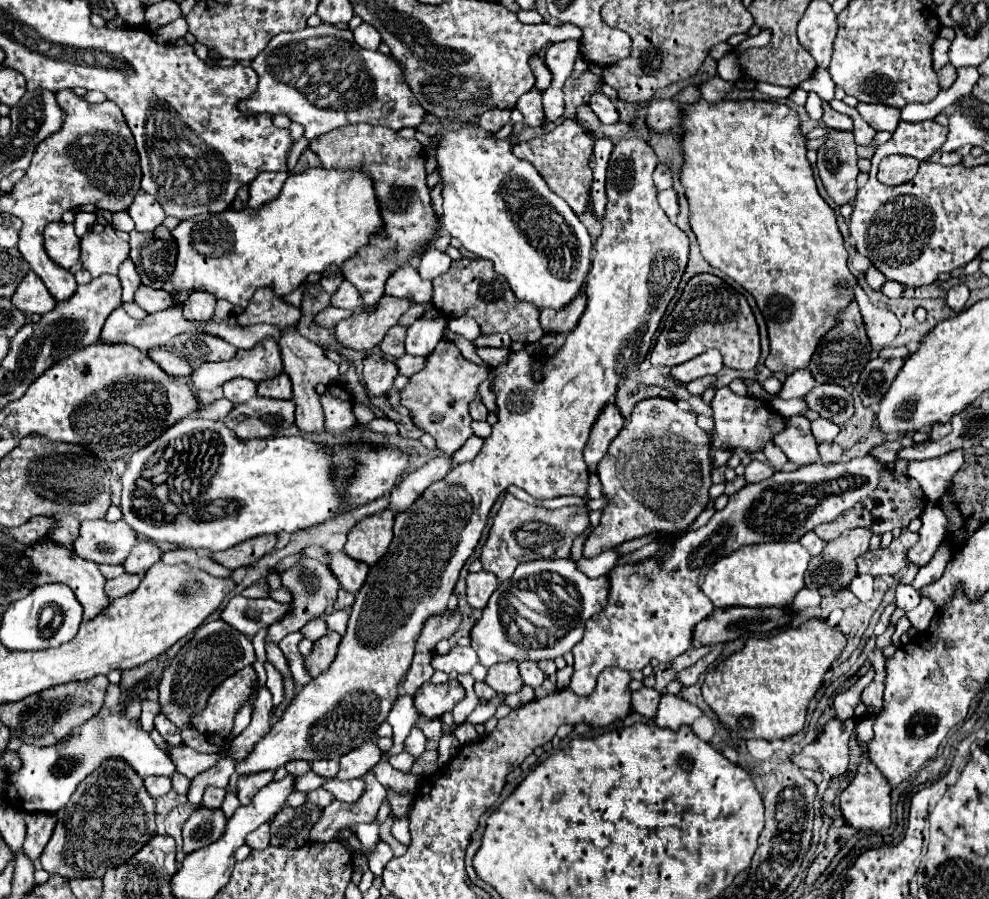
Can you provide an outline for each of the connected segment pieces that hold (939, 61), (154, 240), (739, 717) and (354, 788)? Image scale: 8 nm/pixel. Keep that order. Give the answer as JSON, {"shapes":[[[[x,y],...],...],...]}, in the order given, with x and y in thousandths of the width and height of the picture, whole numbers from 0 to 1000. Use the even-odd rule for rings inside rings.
{"shapes":[[[[947,42],[947,47],[943,49],[943,76],[945,76],[945,78],[949,78],[953,71],[960,69],[960,65],[958,65],[960,49],[962,49],[962,47],[956,44],[956,42]]],[[[167,251],[155,258],[132,258],[132,289],[143,307],[143,314],[153,320],[163,320],[177,296],[179,274],[173,258]]],[[[820,687],[806,699],[777,709],[760,709],[751,723],[743,725],[721,743],[711,761],[711,779],[725,794],[729,805],[745,819],[798,821],[812,812],[818,781],[824,776],[832,750],[856,719],[856,707],[830,687]]],[[[331,865],[329,879],[333,879],[341,890],[351,892],[351,894],[359,894],[365,885],[365,881],[369,881],[369,868],[367,865],[359,865],[359,868],[341,868],[341,865]]]]}

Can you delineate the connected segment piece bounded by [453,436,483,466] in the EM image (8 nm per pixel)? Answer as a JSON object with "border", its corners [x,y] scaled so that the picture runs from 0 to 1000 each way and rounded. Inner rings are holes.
{"border":[[[476,485],[476,487],[472,489],[472,494],[458,505],[458,516],[462,518],[462,516],[468,516],[468,514],[478,512],[478,509],[486,503],[486,498],[488,498],[488,489],[482,487],[482,485]]]}

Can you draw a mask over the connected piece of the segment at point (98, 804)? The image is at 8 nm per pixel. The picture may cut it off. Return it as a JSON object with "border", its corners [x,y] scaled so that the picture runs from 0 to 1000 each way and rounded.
{"border":[[[108,845],[78,874],[70,894],[58,903],[60,912],[41,950],[41,963],[68,979],[104,977],[110,966],[126,961],[159,928],[157,905],[157,888],[147,879],[145,865],[126,845]]]}

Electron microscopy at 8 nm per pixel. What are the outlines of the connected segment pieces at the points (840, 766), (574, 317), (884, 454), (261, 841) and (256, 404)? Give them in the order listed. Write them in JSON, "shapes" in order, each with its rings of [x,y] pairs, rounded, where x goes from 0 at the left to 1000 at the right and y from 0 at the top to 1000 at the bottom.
{"shapes":[[[[846,799],[838,801],[832,810],[832,816],[812,836],[802,839],[800,845],[808,854],[820,854],[828,859],[838,859],[840,863],[848,865],[856,859],[858,850],[858,821],[865,812],[865,801],[850,803]]],[[[587,325],[587,329],[583,329],[571,345],[561,347],[557,343],[549,343],[547,345],[547,365],[551,372],[573,372],[577,369],[592,343],[592,327]]],[[[895,492],[891,496],[887,496],[881,505],[885,509],[893,509],[897,516],[903,516],[907,512],[907,501],[911,501],[911,492]]],[[[272,914],[264,917],[260,923],[256,923],[252,930],[250,930],[250,939],[258,945],[266,945],[272,941]]],[[[262,443],[242,449],[228,465],[230,476],[234,476],[244,487],[272,487],[294,476],[298,469],[296,445]]]]}

